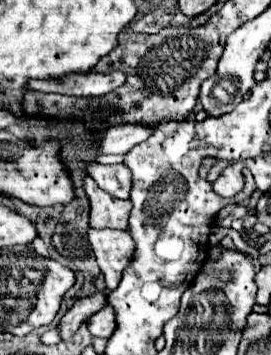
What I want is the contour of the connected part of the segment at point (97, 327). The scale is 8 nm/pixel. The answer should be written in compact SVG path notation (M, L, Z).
M106 304L100 312L96 312L92 318L88 318L88 330L92 332L92 336L100 336L100 338L110 338L112 332L116 330L116 314L114 308L110 304Z

